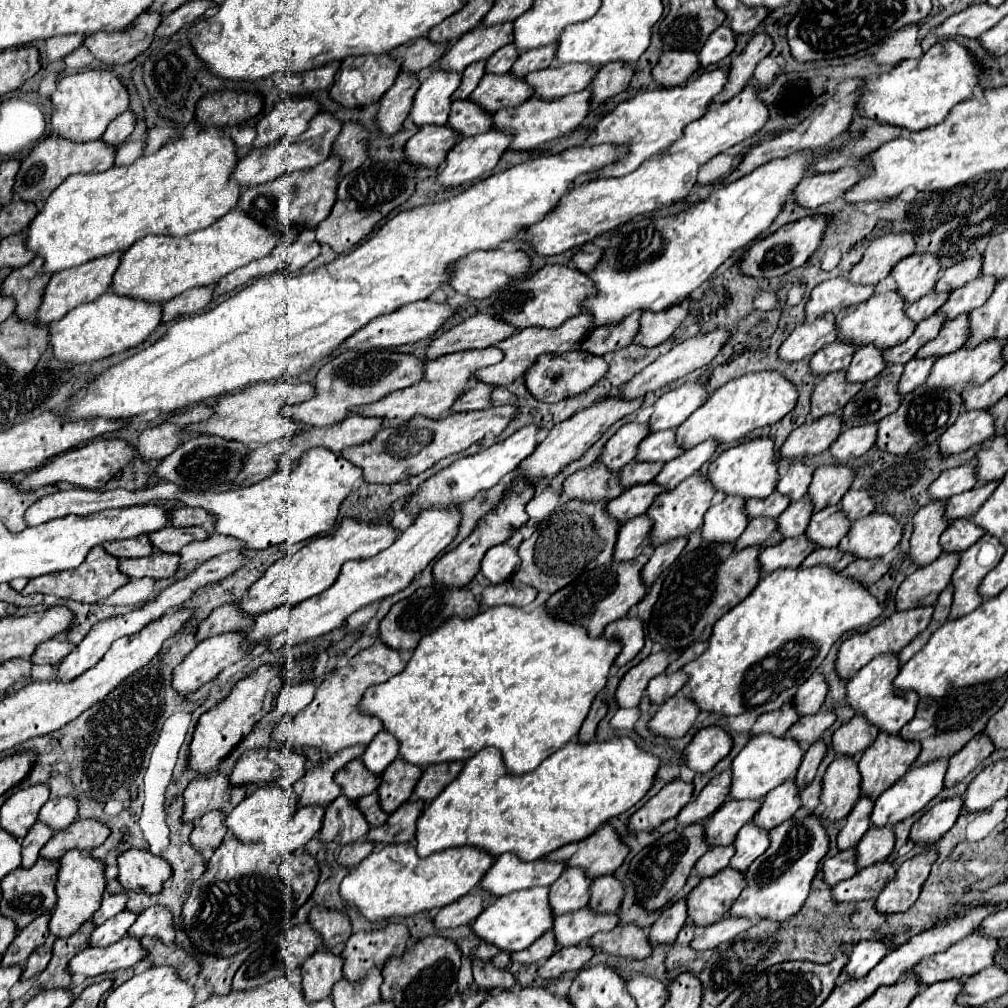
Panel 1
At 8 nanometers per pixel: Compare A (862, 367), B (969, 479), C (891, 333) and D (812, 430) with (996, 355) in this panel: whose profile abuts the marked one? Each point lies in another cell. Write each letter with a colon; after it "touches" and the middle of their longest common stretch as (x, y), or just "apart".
A: apart
B: apart
C: apart
D: apart

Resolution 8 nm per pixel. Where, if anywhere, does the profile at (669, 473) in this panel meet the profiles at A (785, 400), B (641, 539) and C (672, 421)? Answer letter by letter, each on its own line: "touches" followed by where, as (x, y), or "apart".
A: touches (702, 442)
B: apart
C: apart

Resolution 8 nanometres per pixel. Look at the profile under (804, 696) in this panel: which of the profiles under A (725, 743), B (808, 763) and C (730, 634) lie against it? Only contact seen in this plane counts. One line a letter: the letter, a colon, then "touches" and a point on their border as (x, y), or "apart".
A: apart
B: apart
C: touches (803, 683)

